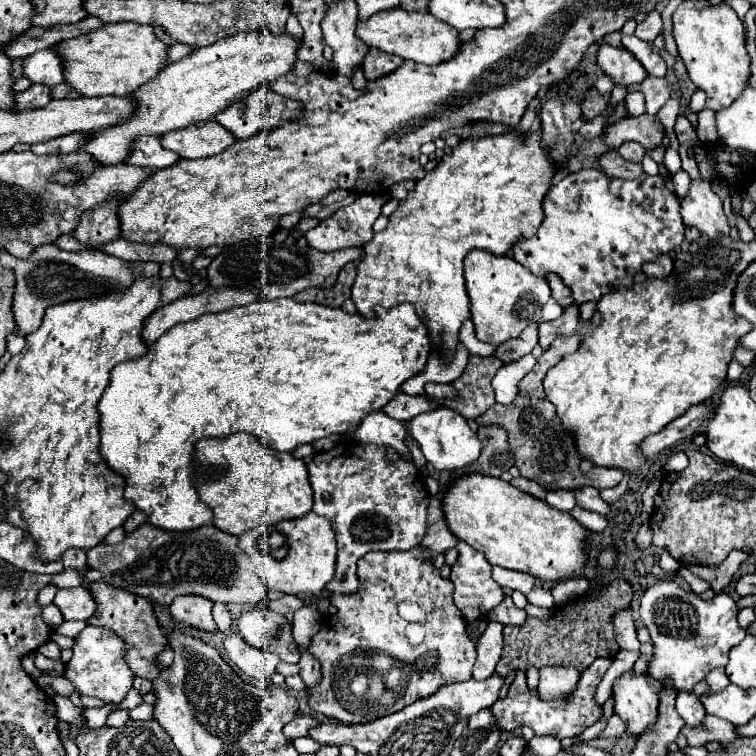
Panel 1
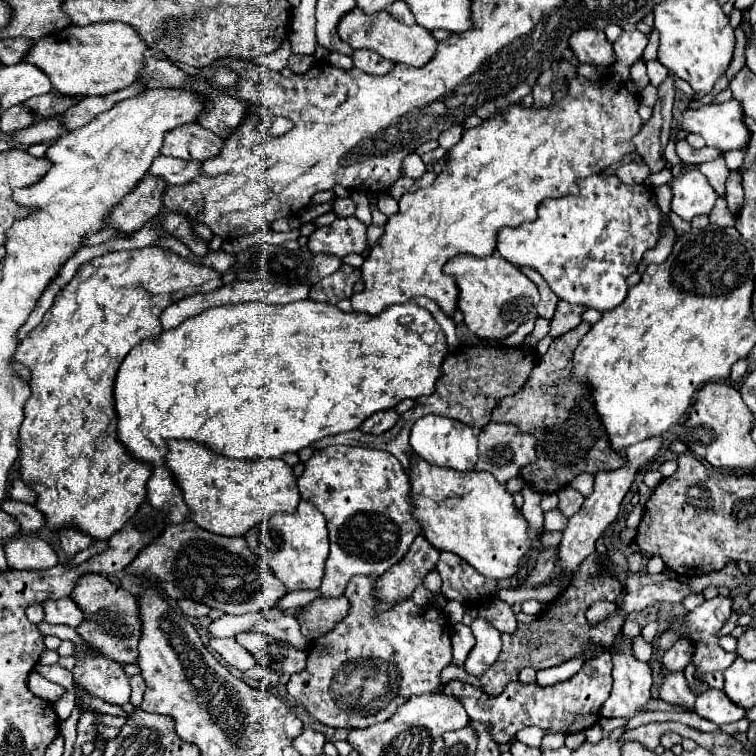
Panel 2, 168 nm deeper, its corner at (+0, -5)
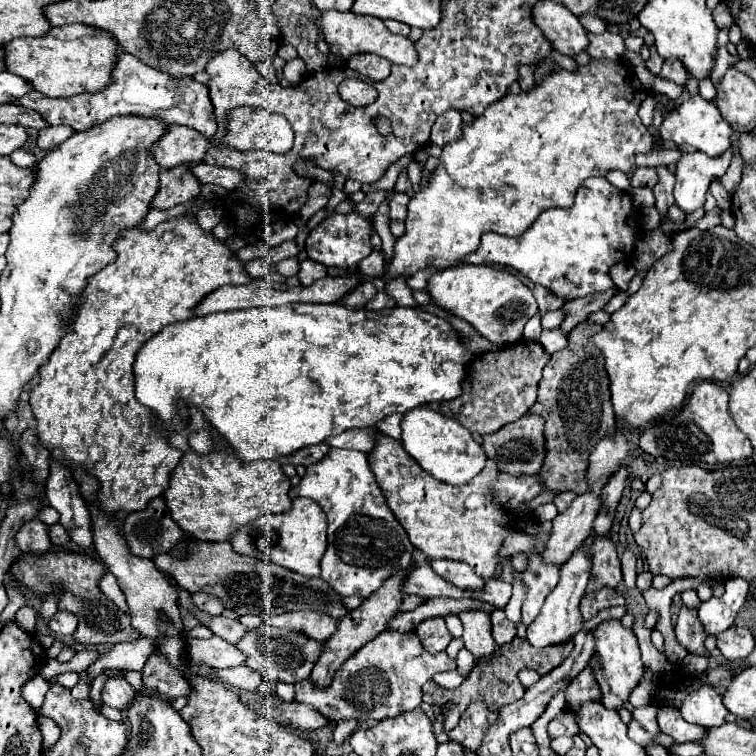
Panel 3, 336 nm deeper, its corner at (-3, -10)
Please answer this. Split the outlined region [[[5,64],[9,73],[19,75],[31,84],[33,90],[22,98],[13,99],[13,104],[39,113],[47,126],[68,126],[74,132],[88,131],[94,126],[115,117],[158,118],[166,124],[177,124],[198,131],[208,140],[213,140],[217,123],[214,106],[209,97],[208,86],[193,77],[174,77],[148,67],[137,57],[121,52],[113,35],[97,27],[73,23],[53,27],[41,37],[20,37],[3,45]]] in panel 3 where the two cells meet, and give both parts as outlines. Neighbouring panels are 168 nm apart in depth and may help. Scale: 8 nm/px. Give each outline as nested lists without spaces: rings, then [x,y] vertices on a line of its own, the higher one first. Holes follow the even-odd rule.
[[[73,23],[53,27],[41,37],[20,37],[3,45],[5,64],[9,73],[19,75],[31,84],[33,90],[51,98],[72,97],[80,93],[94,93],[102,91],[110,83],[111,71],[116,58],[121,52],[113,35],[97,27]]]
[[[120,52],[117,56],[111,71],[110,83],[102,91],[51,98],[31,90],[22,98],[13,99],[12,103],[39,113],[47,126],[64,125],[71,127],[74,132],[88,131],[112,118],[125,116],[158,118],[166,124],[190,127],[211,141],[217,130],[208,86],[198,83],[193,77],[174,77],[148,67],[140,59],[126,52]]]

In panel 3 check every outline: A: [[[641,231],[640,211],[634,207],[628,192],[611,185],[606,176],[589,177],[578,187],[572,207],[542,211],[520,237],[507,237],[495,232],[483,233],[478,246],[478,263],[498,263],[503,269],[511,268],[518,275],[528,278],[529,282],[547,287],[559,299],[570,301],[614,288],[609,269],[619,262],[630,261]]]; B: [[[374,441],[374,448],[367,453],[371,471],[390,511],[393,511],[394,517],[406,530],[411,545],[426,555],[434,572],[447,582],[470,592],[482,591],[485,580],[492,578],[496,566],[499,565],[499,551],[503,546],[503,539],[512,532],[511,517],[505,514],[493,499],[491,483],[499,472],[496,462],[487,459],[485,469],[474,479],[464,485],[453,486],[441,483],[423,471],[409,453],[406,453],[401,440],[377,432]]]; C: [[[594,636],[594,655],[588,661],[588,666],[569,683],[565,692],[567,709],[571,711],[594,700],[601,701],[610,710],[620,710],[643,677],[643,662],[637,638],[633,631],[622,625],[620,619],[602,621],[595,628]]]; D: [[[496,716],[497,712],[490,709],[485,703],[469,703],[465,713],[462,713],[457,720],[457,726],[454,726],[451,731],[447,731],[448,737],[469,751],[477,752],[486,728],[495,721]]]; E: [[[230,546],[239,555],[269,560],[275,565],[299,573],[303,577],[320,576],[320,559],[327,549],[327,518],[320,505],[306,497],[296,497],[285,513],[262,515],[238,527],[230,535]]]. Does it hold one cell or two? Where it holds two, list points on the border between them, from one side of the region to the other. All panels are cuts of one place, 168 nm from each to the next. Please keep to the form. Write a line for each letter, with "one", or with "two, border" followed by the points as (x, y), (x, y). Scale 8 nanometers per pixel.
A: one
B: two, border (430, 560), (435, 558), (462, 560), (485, 579)
C: two, border (586, 666), (593, 672), (599, 684), (601, 700)
D: one
E: one

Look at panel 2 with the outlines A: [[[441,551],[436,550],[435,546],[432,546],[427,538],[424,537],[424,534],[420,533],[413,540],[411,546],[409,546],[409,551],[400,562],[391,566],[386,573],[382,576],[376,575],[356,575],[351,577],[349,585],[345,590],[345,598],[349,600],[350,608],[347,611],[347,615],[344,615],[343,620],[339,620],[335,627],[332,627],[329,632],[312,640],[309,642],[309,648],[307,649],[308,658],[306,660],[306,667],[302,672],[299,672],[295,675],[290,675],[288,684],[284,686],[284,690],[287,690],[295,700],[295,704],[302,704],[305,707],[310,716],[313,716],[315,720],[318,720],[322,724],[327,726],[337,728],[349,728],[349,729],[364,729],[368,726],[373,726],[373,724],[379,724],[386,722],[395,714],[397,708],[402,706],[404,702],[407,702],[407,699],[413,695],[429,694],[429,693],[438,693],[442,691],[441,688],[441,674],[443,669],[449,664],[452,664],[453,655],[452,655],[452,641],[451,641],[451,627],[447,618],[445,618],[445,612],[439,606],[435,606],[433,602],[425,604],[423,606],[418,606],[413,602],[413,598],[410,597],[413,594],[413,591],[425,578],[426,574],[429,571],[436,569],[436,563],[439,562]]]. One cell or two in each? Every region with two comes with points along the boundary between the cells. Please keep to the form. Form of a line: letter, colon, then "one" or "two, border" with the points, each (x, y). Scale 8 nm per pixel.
A: two, border (380, 576), (375, 587), (375, 594), (381, 609), (386, 609), (399, 599), (410, 597)

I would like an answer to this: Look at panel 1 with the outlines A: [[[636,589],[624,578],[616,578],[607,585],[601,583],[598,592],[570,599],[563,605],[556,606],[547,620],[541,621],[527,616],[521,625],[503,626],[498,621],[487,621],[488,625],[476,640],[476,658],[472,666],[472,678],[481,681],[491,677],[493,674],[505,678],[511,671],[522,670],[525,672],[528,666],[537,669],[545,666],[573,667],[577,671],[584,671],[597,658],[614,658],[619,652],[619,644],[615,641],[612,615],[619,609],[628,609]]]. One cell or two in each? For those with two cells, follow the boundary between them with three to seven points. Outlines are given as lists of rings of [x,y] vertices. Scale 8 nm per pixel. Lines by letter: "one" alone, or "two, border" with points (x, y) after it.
A: two, border (504, 626), (502, 628), (503, 645), (500, 659), (494, 668), (496, 673)

